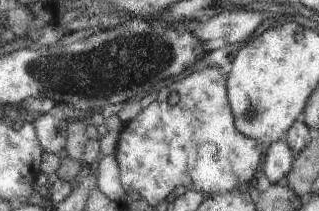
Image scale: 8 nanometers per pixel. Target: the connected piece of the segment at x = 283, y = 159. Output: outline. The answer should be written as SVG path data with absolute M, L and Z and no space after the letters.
M283 139L273 142L261 165L265 178L271 184L282 183L293 165L294 158L287 142Z

